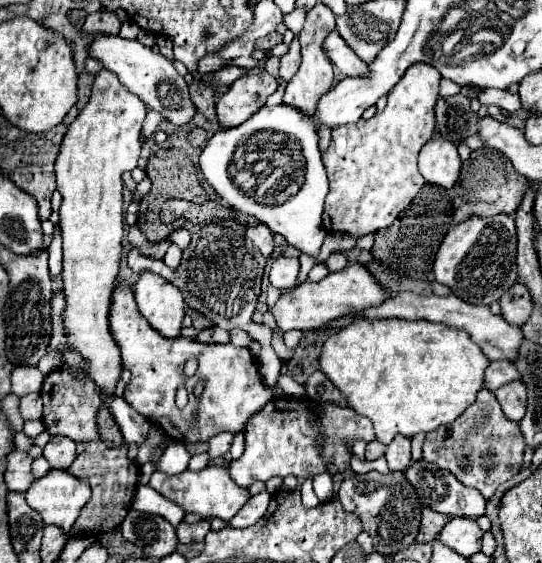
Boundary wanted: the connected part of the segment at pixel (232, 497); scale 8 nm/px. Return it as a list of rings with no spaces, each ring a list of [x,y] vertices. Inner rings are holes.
[[[209,465],[203,471],[197,471],[197,473],[185,471],[181,475],[183,477],[167,477],[165,473],[153,473],[151,481],[149,481],[149,487],[157,489],[163,497],[167,497],[173,503],[181,505],[181,509],[185,509],[185,513],[195,513],[195,515],[199,515],[203,519],[219,517],[223,521],[229,521],[243,507],[243,503],[249,499],[249,489],[235,485],[235,481],[231,479],[227,467]],[[217,471],[219,471],[219,477],[217,477]],[[175,479],[181,479],[179,489],[175,489]]]

